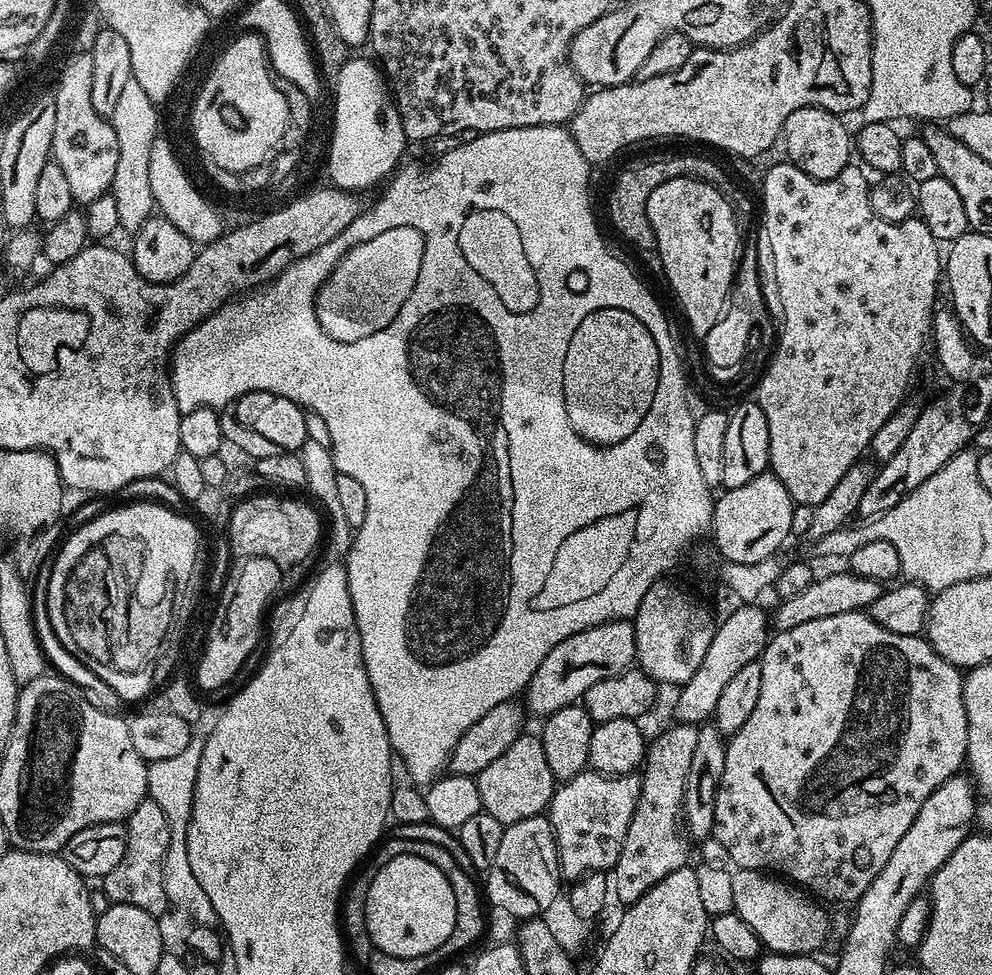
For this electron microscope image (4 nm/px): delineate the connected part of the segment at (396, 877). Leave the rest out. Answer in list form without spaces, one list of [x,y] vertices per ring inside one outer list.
[[[402,854],[391,858],[378,870],[378,874],[374,874],[374,880],[370,882],[370,894],[366,894],[366,926],[375,951],[394,954],[398,958],[418,958],[422,954],[430,954],[430,950],[442,946],[442,942],[450,937],[454,922],[453,891],[447,876],[434,863],[414,854]]]

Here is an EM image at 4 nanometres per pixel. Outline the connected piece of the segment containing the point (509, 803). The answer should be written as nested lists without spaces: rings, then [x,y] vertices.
[[[521,734],[512,743],[510,750],[504,751],[499,758],[494,758],[486,770],[474,777],[481,809],[490,814],[490,818],[498,818],[498,822],[505,826],[522,822],[522,818],[539,816],[552,803],[554,777],[546,762],[546,750],[542,750],[539,735],[528,735]]]

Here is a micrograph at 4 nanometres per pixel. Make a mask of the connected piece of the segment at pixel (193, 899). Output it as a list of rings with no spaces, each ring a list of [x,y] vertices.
[[[194,738],[188,746],[171,758],[153,760],[148,764],[146,782],[148,783],[147,799],[158,802],[162,814],[166,814],[166,822],[170,822],[170,846],[166,846],[166,858],[162,862],[162,882],[166,886],[166,898],[173,909],[181,908],[184,912],[205,912],[211,913],[210,898],[202,890],[198,878],[194,878],[194,869],[190,867],[190,858],[186,855],[186,826],[192,821],[192,807],[194,806],[194,782],[198,778],[198,762],[202,758],[204,741]]]

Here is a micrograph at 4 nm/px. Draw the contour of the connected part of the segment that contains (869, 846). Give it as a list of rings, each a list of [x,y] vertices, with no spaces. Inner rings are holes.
[[[864,610],[833,614],[831,618],[814,618],[814,622],[794,626],[794,630],[776,632],[764,647],[759,662],[762,666],[762,687],[758,703],[754,705],[746,726],[731,733],[727,741],[726,766],[722,770],[722,782],[714,802],[714,840],[724,847],[725,854],[733,860],[736,868],[767,870],[795,882],[821,901],[837,900],[840,904],[851,905],[860,899],[870,882],[878,878],[882,866],[890,862],[894,846],[902,842],[902,834],[906,834],[906,830],[910,830],[910,822],[918,818],[922,802],[926,802],[926,798],[930,798],[942,782],[965,767],[968,723],[962,698],[964,676],[961,669],[946,662],[942,654],[934,651],[923,635],[890,634],[890,630],[874,622],[874,618]]]

